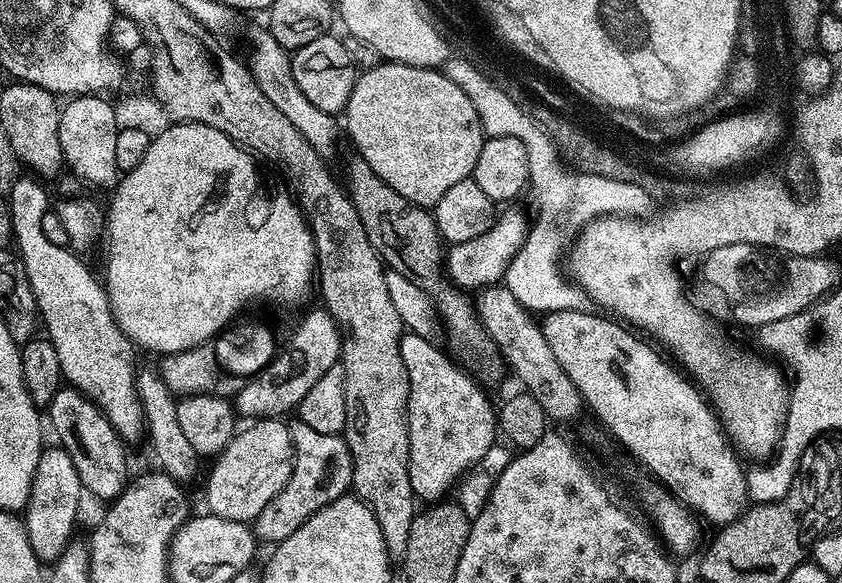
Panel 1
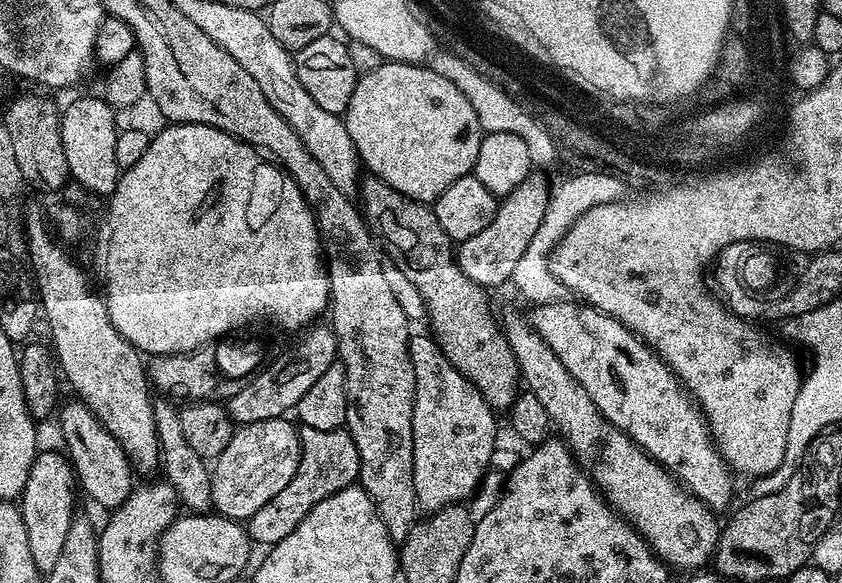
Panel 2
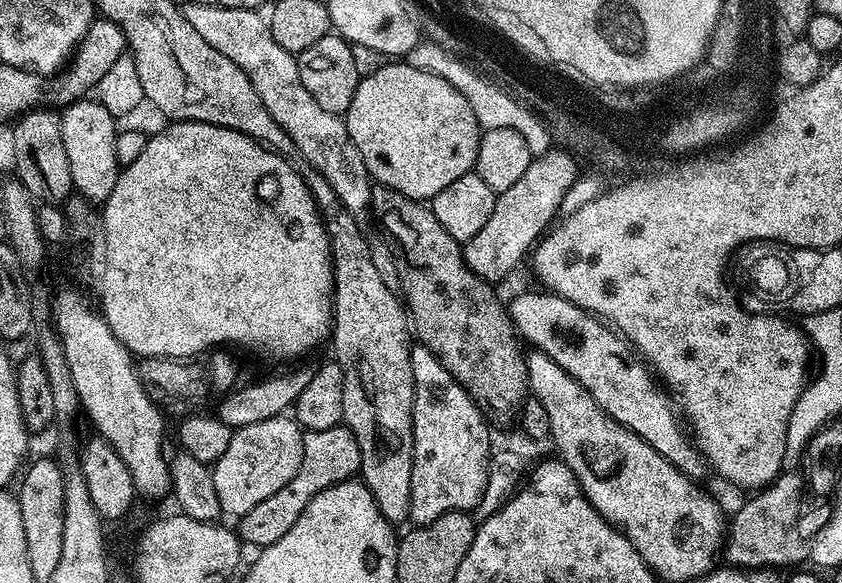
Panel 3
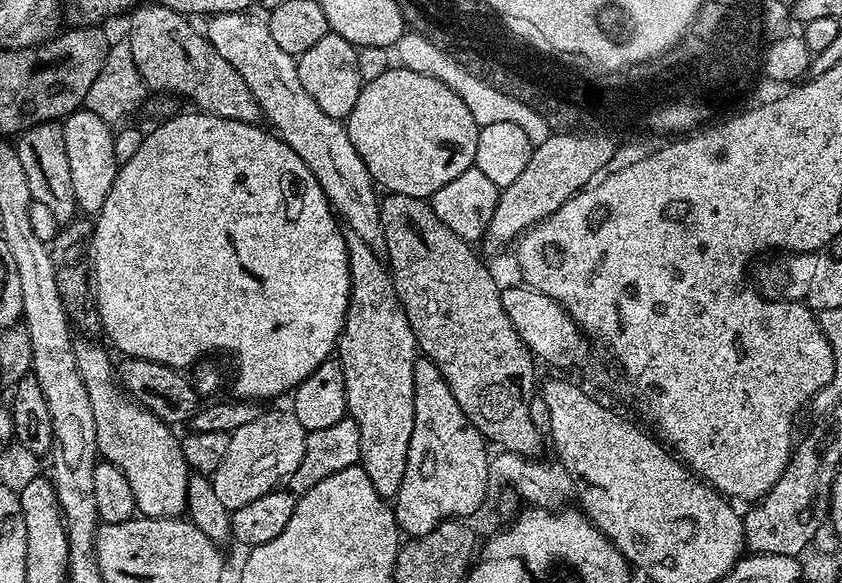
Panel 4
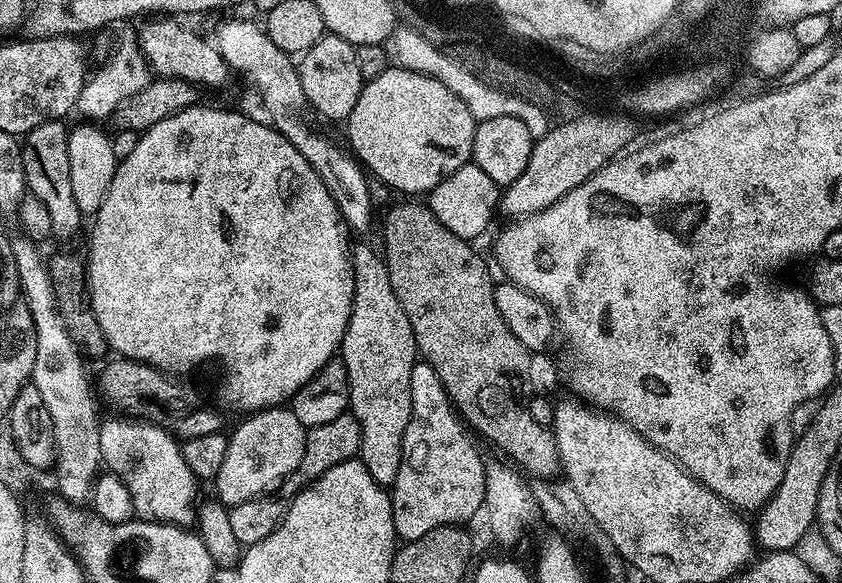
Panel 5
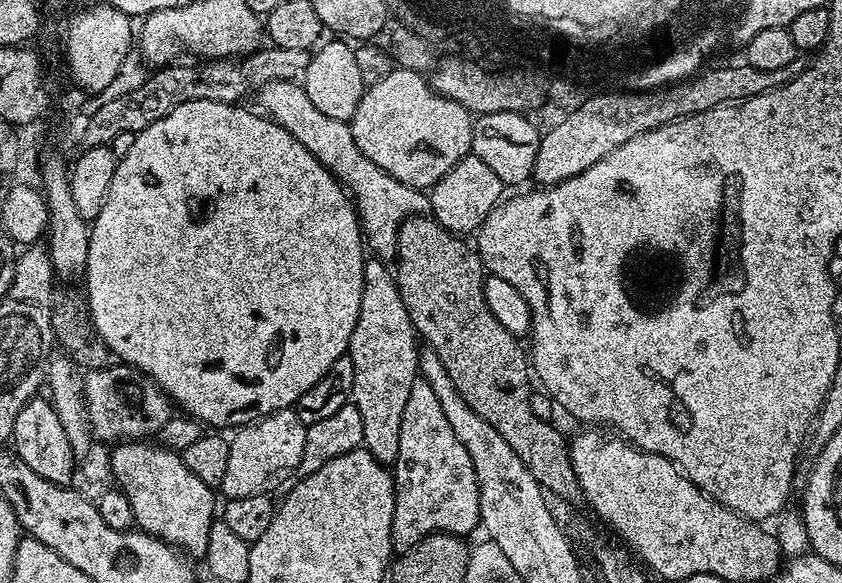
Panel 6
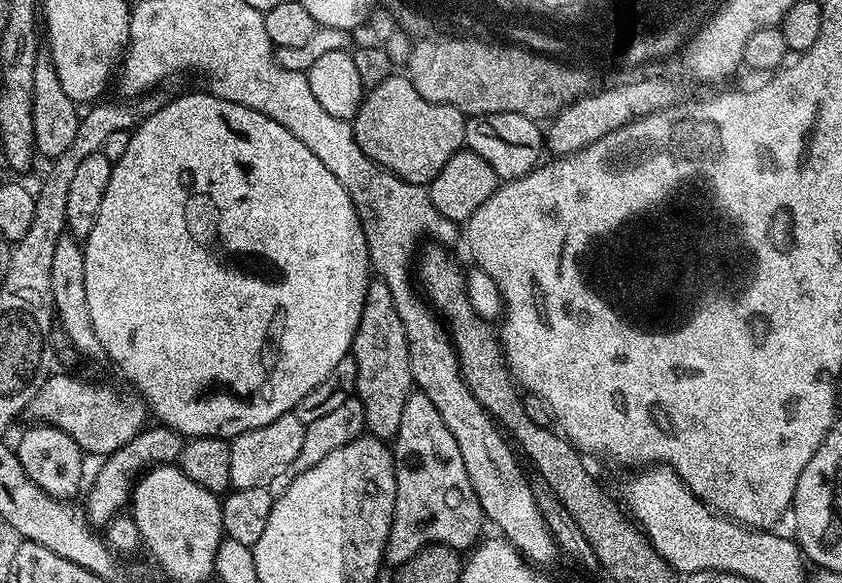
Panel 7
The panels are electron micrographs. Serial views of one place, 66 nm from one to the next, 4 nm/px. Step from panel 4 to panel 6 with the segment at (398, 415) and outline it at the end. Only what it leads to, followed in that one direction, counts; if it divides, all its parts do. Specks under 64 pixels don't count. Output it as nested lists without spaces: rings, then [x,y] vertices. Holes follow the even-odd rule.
[[[368,258],[364,262],[364,273],[362,274],[362,306],[358,306],[358,322],[354,326],[354,334],[348,343],[347,355],[350,362],[354,362],[354,386],[352,387],[351,403],[358,406],[358,414],[362,414],[362,434],[364,435],[363,447],[368,449],[368,453],[374,457],[379,464],[385,466],[395,465],[398,458],[398,430],[402,430],[402,410],[406,410],[406,398],[410,398],[410,386],[418,378],[418,337],[416,327],[412,324],[410,314],[402,302],[402,294],[396,285],[396,277],[393,269],[385,261],[379,258]]]

